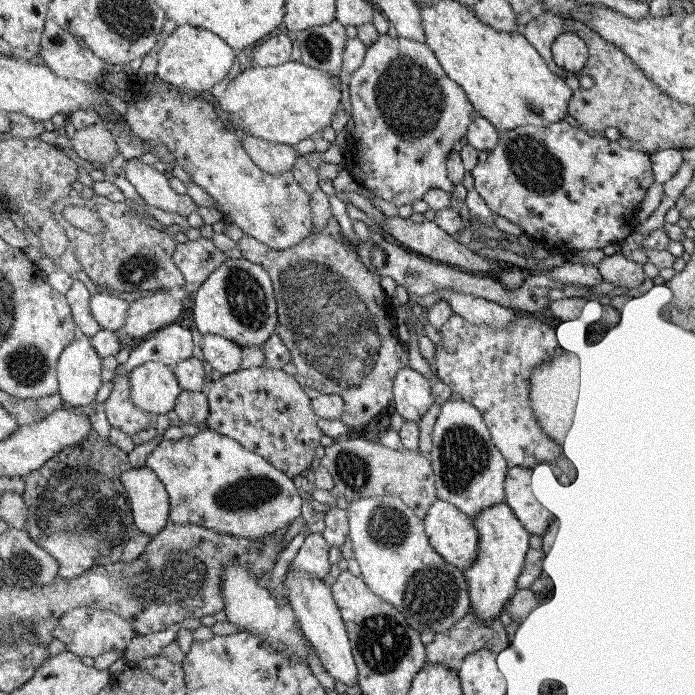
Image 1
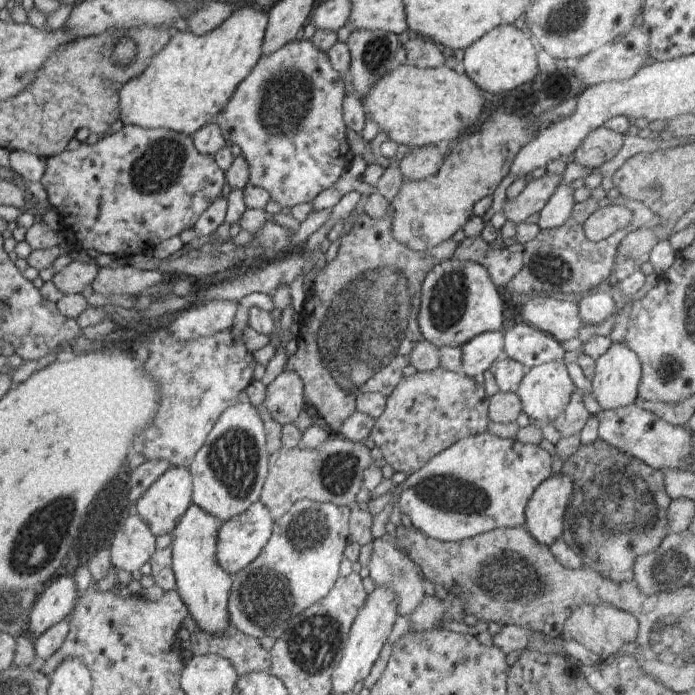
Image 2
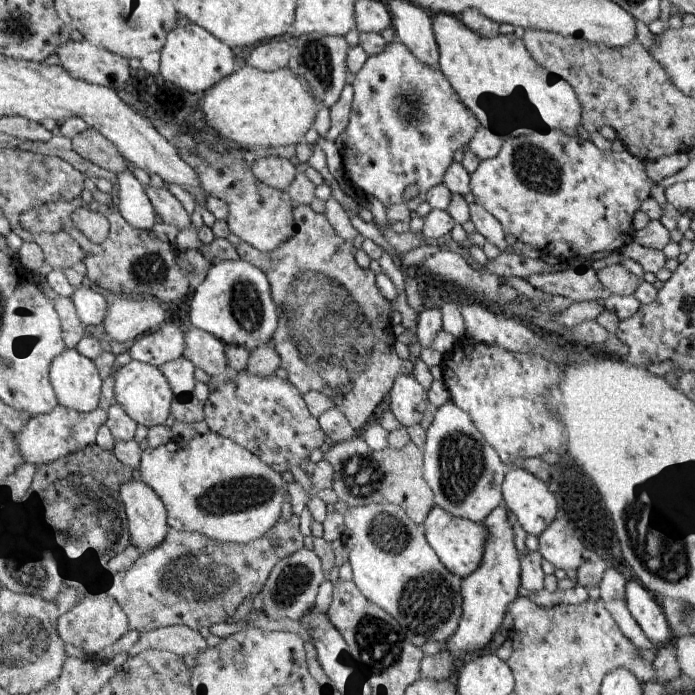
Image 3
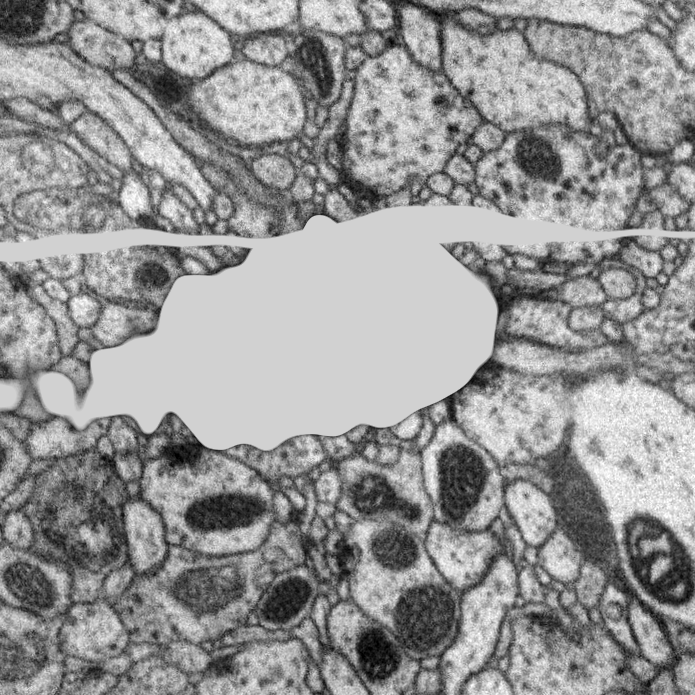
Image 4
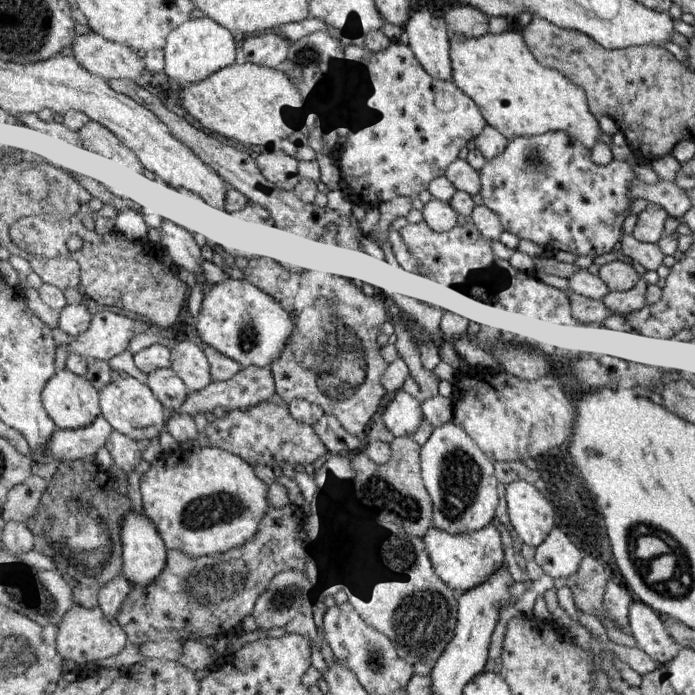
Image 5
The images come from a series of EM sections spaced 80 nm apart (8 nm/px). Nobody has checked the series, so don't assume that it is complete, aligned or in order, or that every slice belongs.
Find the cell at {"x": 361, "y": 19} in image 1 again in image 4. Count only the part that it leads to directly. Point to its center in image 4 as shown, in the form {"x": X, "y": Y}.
{"x": 381, "y": 13}

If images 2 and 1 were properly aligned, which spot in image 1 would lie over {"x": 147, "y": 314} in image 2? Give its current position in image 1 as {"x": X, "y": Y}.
{"x": 547, "y": 314}

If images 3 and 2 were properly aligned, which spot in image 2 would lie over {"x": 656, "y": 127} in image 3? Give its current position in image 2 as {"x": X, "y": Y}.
{"x": 38, "y": 127}

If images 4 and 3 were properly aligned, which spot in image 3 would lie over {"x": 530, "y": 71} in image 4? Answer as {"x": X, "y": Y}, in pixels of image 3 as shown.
{"x": 530, "y": 81}

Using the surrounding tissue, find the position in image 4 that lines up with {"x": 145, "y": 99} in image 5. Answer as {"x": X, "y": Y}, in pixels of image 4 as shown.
{"x": 144, "y": 91}

